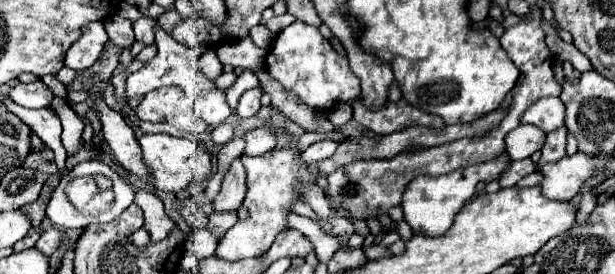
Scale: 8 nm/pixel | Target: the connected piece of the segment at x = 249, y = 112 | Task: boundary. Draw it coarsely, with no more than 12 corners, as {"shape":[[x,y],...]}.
{"shape":[[261,88],[247,90],[237,106],[241,118],[261,108]]}

